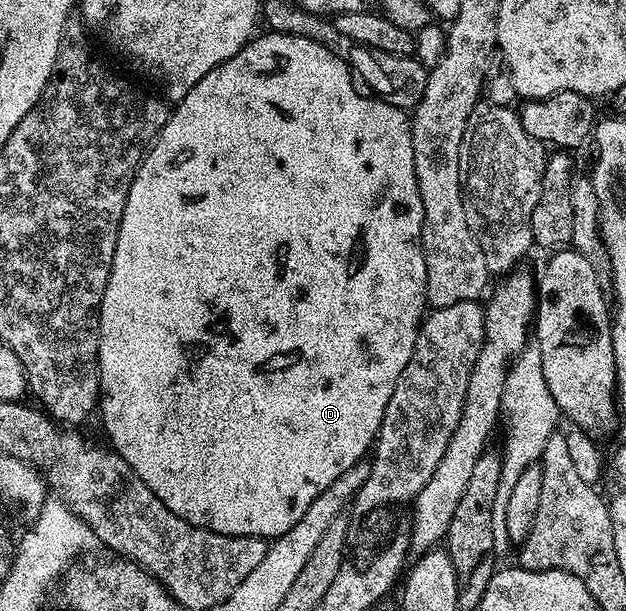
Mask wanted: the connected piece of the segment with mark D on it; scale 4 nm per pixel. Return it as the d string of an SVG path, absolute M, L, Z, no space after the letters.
M265 32L265 33L266 33L266 34L264 34L264 35L262 35L262 34L263 34L263 33L261 33L261 34L260 34L260 35L259 35L259 36L256 36L256 37L253 37L253 39L252 39L252 41L250 41L250 42L248 42L248 43L246 43L246 45L245 45L245 46L243 46L243 48L242 48L242 49L240 49L240 50L239 50L239 51L238 51L238 52L237 52L237 54L235 54L235 55L234 55L234 56L230 56L230 60L226 60L226 61L225 61L225 62L223 62L223 63L222 63L222 64L218 64L218 68L214 68L214 69L213 69L213 70L211 70L211 71L210 71L210 72L206 72L206 76L202 76L202 80L198 80L198 84L194 84L194 88L190 88L190 92L186 92L186 96L185 96L185 97L184 97L184 98L183 98L183 99L182 99L182 100L181 100L181 101L180 101L180 102L178 102L178 103L175 103L175 105L173 105L173 106L172 106L172 107L171 107L171 110L170 110L170 113L169 113L169 116L168 116L168 123L167 123L167 124L166 124L166 125L164 125L164 126L163 126L163 127L162 127L162 128L161 128L161 129L160 129L160 132L159 132L159 134L157 134L157 136L156 136L156 139L154 139L154 140L153 140L153 142L152 142L152 144L151 144L151 146L149 146L149 147L148 147L148 149L147 149L147 151L146 151L146 153L145 153L145 156L144 156L144 158L143 158L143 159L142 159L142 160L141 160L141 161L140 161L140 167L139 167L139 168L138 168L138 172L137 172L137 173L136 173L136 175L135 175L135 176L134 176L134 180L133 180L133 181L132 181L132 183L131 183L131 184L130 184L130 192L129 192L129 193L128 193L128 195L127 195L127 196L126 196L126 208L125 208L125 209L124 209L124 211L123 211L123 212L122 212L122 224L121 224L121 225L120 225L120 227L119 227L119 228L118 228L118 244L117 244L117 245L116 245L116 247L115 247L115 248L114 248L114 260L113 260L113 261L112 261L112 267L111 267L111 268L110 268L110 280L109 280L109 281L108 281L108 283L107 283L107 284L106 284L106 292L105 292L105 293L104 293L104 295L103 295L103 296L102 296L102 304L101 304L101 305L100 305L100 401L99 401L99 403L98 403L98 418L101 418L101 420L102 420L102 421L104 421L104 430L105 430L105 432L106 432L106 433L108 433L108 438L109 438L109 440L110 440L110 441L112 441L112 443L110 443L110 446L111 446L111 449L112 449L112 450L113 450L113 451L114 451L114 453L116 453L116 455L117 455L117 456L119 456L119 457L120 457L120 458L121 458L121 459L122 459L122 460L126 460L126 464L130 464L130 468L134 468L134 472L135 472L135 473L136 473L136 475L137 475L137 476L138 476L138 480L142 480L142 484L146 484L146 488L150 488L150 492L154 492L154 496L158 496L158 500L162 500L162 504L166 504L166 508L170 508L170 512L174 512L174 516L178 516L178 517L179 517L179 518L181 518L181 519L182 519L182 520L186 520L186 521L187 521L187 522L189 522L189 523L190 523L190 524L194 524L194 525L195 525L195 526L197 526L197 527L198 527L198 528L206 528L206 529L207 529L207 530L213 530L213 531L214 531L214 532L218 532L218 533L219 533L219 534L229 534L229 535L230 535L230 536L238 536L238 537L239 537L239 538L263 538L263 539L265 539L265 540L271 540L271 539L273 539L273 538L281 538L281 537L282 537L282 536L283 536L283 534L285 534L285 533L286 533L286 532L290 532L290 528L294 528L294 524L298 524L298 520L302 520L302 512L306 512L306 508L310 508L310 504L314 504L314 500L315 500L315 499L316 499L316 498L317 498L317 496L318 496L318 495L319 495L319 494L321 494L321 492L322 492L322 491L323 491L323 490L325 490L325 489L326 489L326 487L327 487L327 486L329 486L329 485L330 485L330 484L334 484L334 480L338 480L338 476L342 476L342 472L346 472L346 471L347 471L347 470L348 470L348 469L349 469L349 468L351 468L351 466L353 466L353 465L354 465L354 464L358 464L358 463L359 463L359 462L360 462L360 461L362 461L362 459L363 459L363 458L364 458L364 457L365 457L365 455L364 455L364 453L366 453L366 455L367 455L367 454L368 454L368 453L369 453L369 451L371 451L371 450L372 450L372 449L373 449L373 446L374 446L374 443L375 443L375 441L376 441L376 439L377 439L377 434L378 434L378 433L379 433L379 431L380 431L380 423L381 423L381 422L382 422L382 420L383 420L383 417L384 417L384 416L386 416L386 408L387 408L387 404L389 404L389 403L390 403L390 396L392 396L392 395L393 395L393 393L394 393L394 386L395 386L395 385L396 385L396 383L398 383L398 378L399 378L399 376L400 376L400 375L402 375L402 370L403 370L403 369L404 369L404 368L406 368L406 364L408 364L408 363L409 363L409 361L410 361L410 358L411 358L411 354L412 354L412 353L413 353L413 352L414 352L414 348L415 348L415 340L416 340L416 334L417 334L417 333L418 333L418 332L419 332L419 330L420 330L420 325L421 325L421 323L422 323L422 319L423 319L423 318L424 318L424 317L425 317L425 314L426 314L426 299L427 299L427 297L428 297L428 289L427 289L427 288L426 288L426 260L425 260L425 259L424 259L424 249L423 249L423 248L422 248L422 247L421 247L421 246L420 246L420 233L421 233L421 232L422 232L422 224L423 224L423 223L424 223L424 209L423 209L423 208L422 208L422 196L421 196L421 195L420 195L420 193L419 193L419 192L418 192L418 180L417 180L417 179L416 179L416 173L415 173L415 172L414 172L414 140L413 140L413 139L412 139L412 123L411 123L411 121L410 121L410 118L409 118L409 115L408 115L408 114L407 114L407 113L405 113L405 111L402 111L402 110L399 110L399 109L398 109L398 108L397 108L397 107L396 107L396 106L392 106L392 105L391 105L391 104L389 104L389 102L386 102L386 101L384 101L384 99L383 99L383 98L381 98L381 97L379 97L379 96L367 96L367 97L368 97L368 98L363 98L363 96L362 96L362 95L360 95L360 94L359 94L359 92L358 92L358 91L356 91L356 86L357 86L357 83L356 83L356 82L355 82L355 81L354 81L354 74L353 74L353 71L352 71L352 70L351 70L351 69L350 69L350 67L349 67L349 65L348 65L348 63L347 63L347 61L344 61L344 59L342 59L342 58L341 58L341 57L340 57L340 56L338 56L338 55L335 55L335 54L334 54L334 52L330 52L330 51L328 51L328 50L327 50L327 48L325 48L325 47L324 47L324 46L323 46L323 45L322 45L322 44L318 44L318 43L315 43L315 42L314 42L314 40L310 40L310 39L304 39L304 38L303 38L303 37L302 37L302 36L296 36L296 35L288 35L288 34L277 34L277 33L273 33L273 32Z

